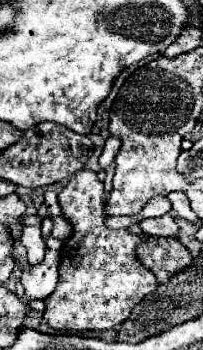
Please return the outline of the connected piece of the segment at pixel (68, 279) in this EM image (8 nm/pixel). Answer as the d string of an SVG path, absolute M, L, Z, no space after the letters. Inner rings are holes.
M91 170L77 172L57 196L73 232L61 246L59 282L53 294L45 298L43 320L55 330L85 332L115 328L129 318L135 304L157 290L155 276L145 270L135 254L135 248L149 236L107 228L103 196L103 182L99 182Z

